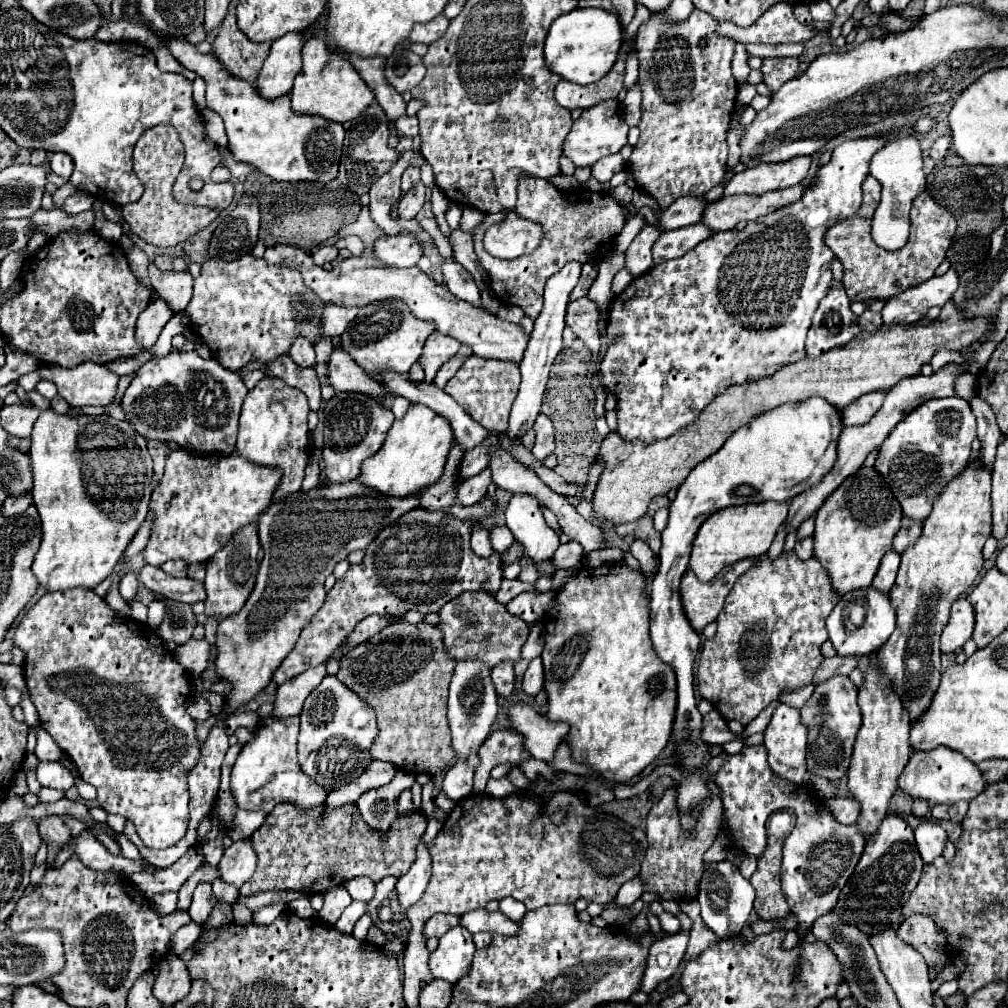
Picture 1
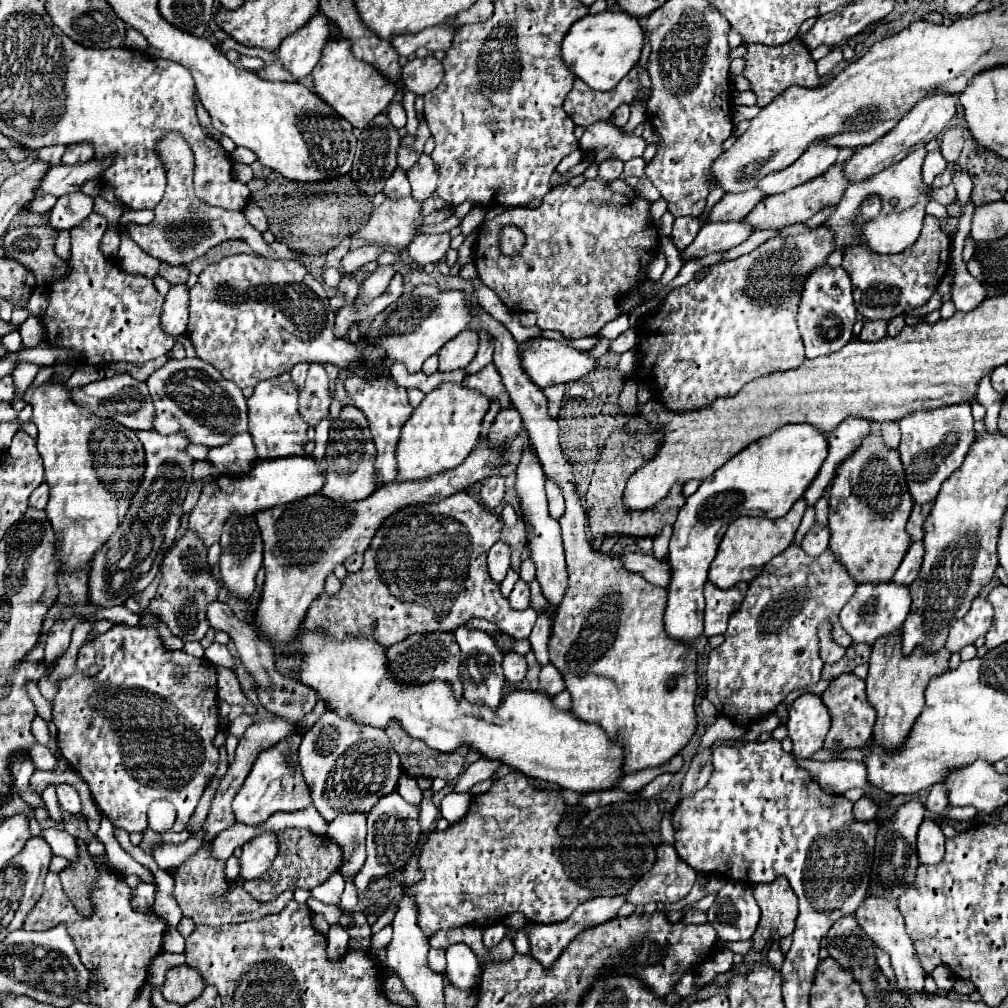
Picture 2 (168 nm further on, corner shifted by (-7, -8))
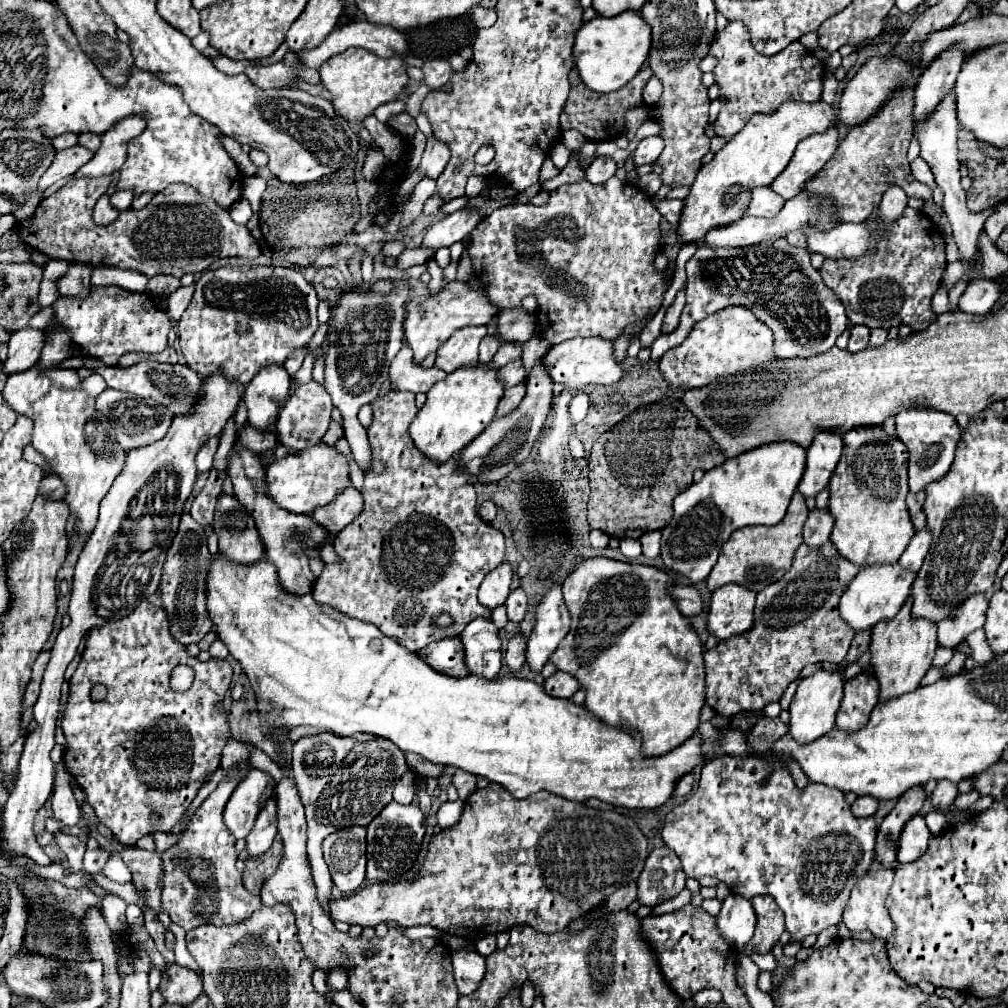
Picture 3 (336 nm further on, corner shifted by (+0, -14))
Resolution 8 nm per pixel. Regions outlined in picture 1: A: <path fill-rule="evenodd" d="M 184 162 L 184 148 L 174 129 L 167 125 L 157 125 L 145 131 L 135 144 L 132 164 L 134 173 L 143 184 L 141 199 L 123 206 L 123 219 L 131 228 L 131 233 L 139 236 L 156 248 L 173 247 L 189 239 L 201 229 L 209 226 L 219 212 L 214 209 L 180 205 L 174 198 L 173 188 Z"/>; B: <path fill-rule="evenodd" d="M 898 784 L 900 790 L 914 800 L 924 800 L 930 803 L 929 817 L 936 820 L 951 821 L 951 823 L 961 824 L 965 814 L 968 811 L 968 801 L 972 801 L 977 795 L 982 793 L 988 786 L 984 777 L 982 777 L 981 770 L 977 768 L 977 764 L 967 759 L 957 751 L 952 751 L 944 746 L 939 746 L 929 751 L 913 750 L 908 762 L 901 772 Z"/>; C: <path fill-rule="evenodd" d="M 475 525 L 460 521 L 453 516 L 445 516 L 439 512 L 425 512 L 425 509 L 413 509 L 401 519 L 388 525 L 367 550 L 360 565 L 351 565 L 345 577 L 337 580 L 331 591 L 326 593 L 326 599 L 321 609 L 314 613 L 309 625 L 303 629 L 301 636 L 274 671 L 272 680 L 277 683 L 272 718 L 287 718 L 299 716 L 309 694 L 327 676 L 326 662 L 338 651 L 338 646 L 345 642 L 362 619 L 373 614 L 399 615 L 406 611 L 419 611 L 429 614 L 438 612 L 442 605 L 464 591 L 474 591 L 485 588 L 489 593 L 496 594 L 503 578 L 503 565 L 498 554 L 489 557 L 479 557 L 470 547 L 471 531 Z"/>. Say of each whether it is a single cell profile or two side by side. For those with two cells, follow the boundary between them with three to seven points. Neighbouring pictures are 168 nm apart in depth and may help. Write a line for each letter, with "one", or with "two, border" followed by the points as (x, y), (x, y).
A: one
B: two, border (967, 802), (965, 800), (957, 800), (951, 803), (934, 804), (931, 807)
C: two, border (325, 663), (315, 664), (277, 685)

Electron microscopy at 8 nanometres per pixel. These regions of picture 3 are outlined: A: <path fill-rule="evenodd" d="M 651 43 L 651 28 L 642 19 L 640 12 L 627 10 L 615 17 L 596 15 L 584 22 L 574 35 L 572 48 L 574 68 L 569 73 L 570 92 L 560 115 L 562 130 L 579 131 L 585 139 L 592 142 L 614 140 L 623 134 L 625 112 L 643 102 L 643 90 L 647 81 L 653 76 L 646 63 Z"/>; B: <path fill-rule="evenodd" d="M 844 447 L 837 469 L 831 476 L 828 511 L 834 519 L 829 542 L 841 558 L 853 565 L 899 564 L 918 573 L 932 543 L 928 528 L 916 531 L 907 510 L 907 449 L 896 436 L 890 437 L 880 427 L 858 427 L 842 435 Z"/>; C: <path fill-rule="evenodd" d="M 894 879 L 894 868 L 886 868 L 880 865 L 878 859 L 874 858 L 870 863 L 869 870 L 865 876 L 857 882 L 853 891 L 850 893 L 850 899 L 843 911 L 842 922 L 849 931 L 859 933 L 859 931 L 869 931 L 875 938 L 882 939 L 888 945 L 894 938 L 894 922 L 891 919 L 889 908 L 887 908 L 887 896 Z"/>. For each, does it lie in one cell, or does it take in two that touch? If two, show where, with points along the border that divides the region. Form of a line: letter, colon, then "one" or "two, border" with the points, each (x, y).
A: two, border (645, 62), (623, 86), (606, 93), (596, 92), (587, 87), (574, 68)
B: two, border (916, 531), (898, 558), (898, 563)
C: one

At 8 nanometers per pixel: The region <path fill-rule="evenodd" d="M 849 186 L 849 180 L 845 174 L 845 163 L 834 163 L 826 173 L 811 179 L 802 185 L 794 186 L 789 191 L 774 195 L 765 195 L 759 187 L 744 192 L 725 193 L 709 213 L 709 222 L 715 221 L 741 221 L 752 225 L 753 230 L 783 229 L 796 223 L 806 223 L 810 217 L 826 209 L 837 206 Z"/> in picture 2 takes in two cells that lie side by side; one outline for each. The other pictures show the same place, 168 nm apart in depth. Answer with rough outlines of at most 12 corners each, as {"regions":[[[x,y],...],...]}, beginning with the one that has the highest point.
{"regions":[[[845,163],[789,191],[767,195],[743,220],[783,229],[837,206]],[[757,186],[725,193],[708,221],[741,221],[766,197]]]}

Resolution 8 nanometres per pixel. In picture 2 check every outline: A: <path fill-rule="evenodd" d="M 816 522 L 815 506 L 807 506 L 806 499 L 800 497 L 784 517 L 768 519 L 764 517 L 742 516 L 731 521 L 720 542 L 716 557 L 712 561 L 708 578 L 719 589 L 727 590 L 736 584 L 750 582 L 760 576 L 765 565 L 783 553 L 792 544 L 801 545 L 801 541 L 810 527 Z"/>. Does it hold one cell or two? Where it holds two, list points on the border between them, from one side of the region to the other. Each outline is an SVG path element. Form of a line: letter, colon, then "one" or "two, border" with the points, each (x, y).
A: two, border (806, 505), (794, 535), (793, 543)

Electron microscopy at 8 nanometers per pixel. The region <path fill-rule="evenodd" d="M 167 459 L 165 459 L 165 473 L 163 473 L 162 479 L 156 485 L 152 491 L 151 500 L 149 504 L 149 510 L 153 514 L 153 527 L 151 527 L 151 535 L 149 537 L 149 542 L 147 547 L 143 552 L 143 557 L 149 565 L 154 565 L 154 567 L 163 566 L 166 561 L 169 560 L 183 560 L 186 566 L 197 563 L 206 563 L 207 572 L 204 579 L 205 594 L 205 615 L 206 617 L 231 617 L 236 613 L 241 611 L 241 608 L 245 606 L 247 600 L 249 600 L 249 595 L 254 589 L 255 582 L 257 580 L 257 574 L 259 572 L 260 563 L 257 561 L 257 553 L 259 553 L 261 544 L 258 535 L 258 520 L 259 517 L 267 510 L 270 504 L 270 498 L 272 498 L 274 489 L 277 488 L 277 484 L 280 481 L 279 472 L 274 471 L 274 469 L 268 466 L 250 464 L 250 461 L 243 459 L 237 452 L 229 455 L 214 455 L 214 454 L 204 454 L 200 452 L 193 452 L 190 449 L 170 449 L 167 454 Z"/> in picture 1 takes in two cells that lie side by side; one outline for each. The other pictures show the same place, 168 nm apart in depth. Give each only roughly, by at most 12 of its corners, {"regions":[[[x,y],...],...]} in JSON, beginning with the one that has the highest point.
{"regions":[[[170,449],[149,565],[209,562],[267,510],[279,472]],[[258,524],[240,529],[209,562],[206,617],[231,617],[254,589]]]}

